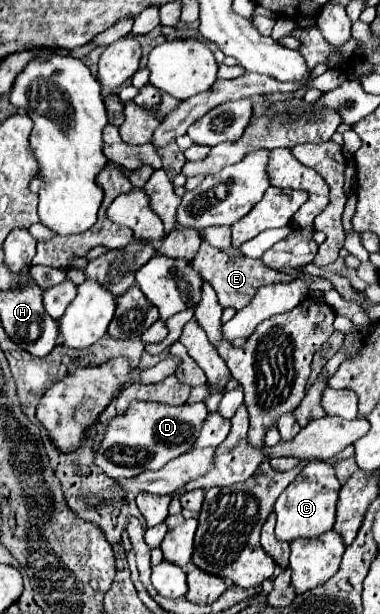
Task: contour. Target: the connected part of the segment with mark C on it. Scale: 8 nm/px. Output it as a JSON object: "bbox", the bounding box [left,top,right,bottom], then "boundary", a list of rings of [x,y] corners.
{"bbox":[275,460,341,542],"boundary":[[[309,460],[295,478],[295,482],[291,482],[275,502],[275,512],[277,512],[275,536],[279,540],[291,542],[301,536],[319,536],[331,530],[335,524],[335,506],[339,490],[341,484],[335,476],[333,464],[323,460]]]}

